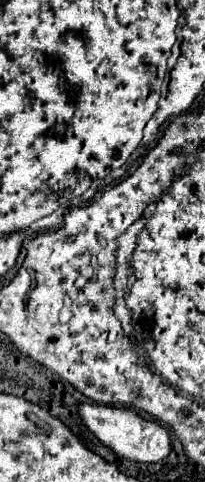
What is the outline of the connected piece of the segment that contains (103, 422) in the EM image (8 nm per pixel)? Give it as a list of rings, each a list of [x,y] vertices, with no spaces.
[[[82,403],[78,407],[82,423],[88,427],[90,433],[96,435],[96,439],[110,447],[116,455],[128,461],[138,461],[138,463],[156,463],[162,461],[170,453],[170,435],[164,427],[160,427],[154,421],[142,419],[138,413],[126,407],[108,407],[108,405],[98,405],[98,403]]]

